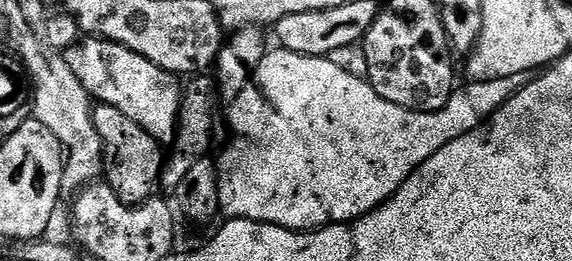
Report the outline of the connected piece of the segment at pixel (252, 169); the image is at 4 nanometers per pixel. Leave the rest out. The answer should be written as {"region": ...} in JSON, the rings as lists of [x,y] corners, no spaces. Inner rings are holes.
{"region":[[[275,51],[264,55],[248,85],[231,101],[226,120],[236,149],[218,160],[220,206],[225,217],[273,224],[291,232],[346,224],[374,211],[404,185],[422,162],[438,154],[442,146],[481,128],[516,92],[538,77],[532,70],[497,81],[465,82],[453,91],[442,110],[415,112],[386,102],[367,80],[346,74],[323,56]]]}

